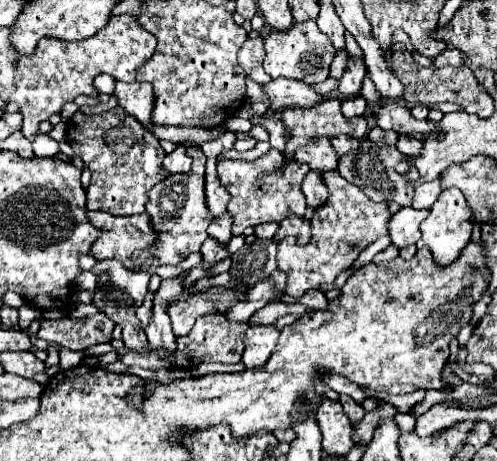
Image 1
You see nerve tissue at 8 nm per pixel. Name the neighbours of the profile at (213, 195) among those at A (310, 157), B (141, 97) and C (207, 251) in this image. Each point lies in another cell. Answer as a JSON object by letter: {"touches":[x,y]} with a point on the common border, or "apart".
{"A":"apart","B":"apart","C":"apart"}

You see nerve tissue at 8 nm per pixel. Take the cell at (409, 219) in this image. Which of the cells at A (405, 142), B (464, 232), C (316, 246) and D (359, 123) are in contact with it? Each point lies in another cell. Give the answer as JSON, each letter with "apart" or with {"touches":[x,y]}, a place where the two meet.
{"A":"apart","B":{"touches":[420,224]},"C":{"touches":[388,224]},"D":"apart"}

